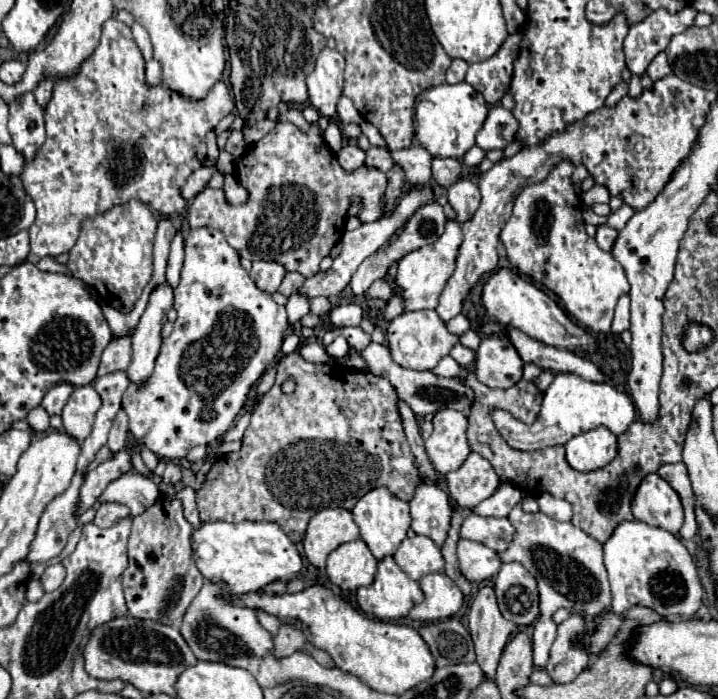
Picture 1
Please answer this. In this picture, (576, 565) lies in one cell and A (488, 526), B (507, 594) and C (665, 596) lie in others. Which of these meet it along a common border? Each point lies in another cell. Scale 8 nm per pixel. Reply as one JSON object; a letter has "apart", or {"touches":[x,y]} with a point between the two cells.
{"A":{"touches":[511,537]},"B":{"touches":[536,585]},"C":{"touches":[607,576]}}

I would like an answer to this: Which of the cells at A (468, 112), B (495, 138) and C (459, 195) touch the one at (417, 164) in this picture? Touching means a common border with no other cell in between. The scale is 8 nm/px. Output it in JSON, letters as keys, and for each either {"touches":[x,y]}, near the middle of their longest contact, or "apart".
{"A":{"touches":[424,148]},"B":"apart","C":"apart"}

